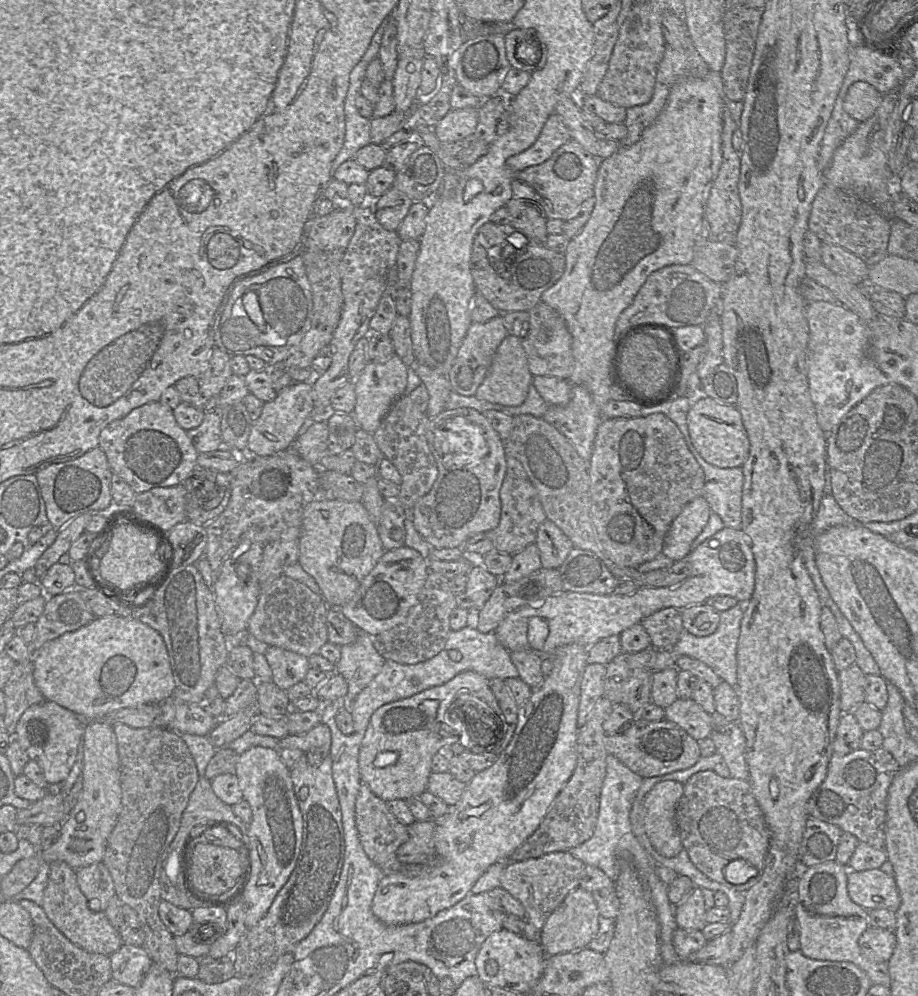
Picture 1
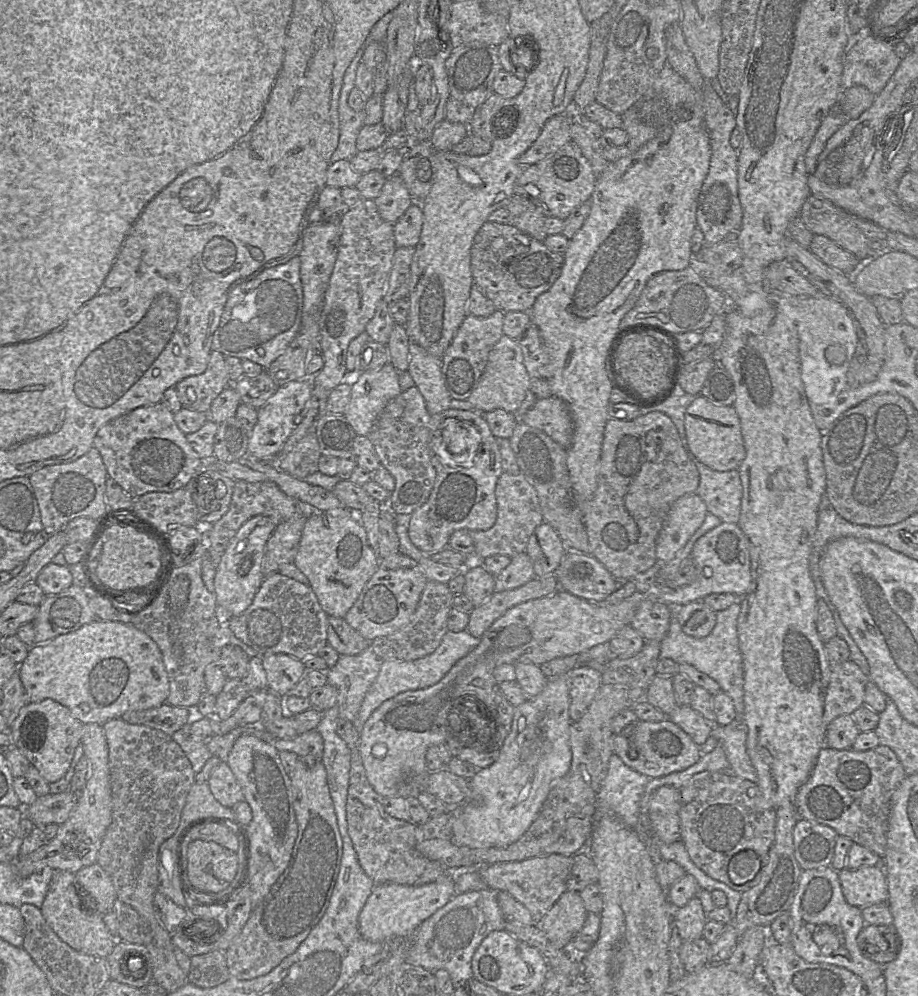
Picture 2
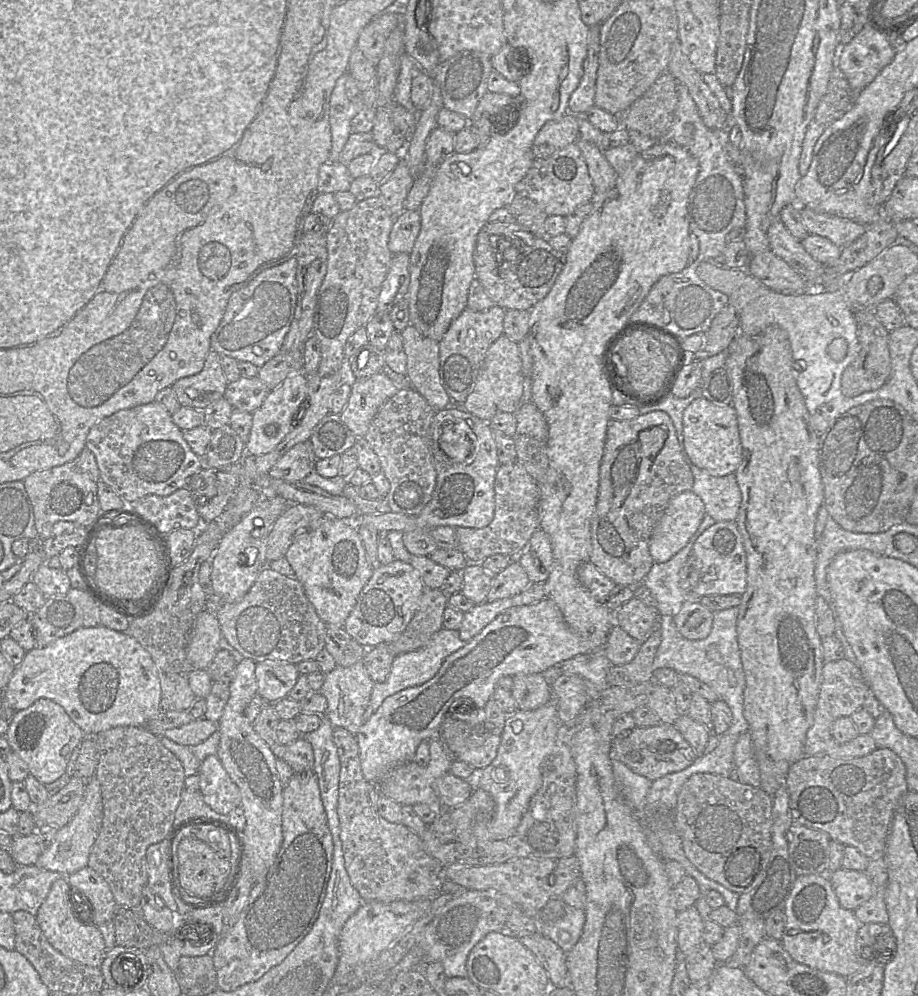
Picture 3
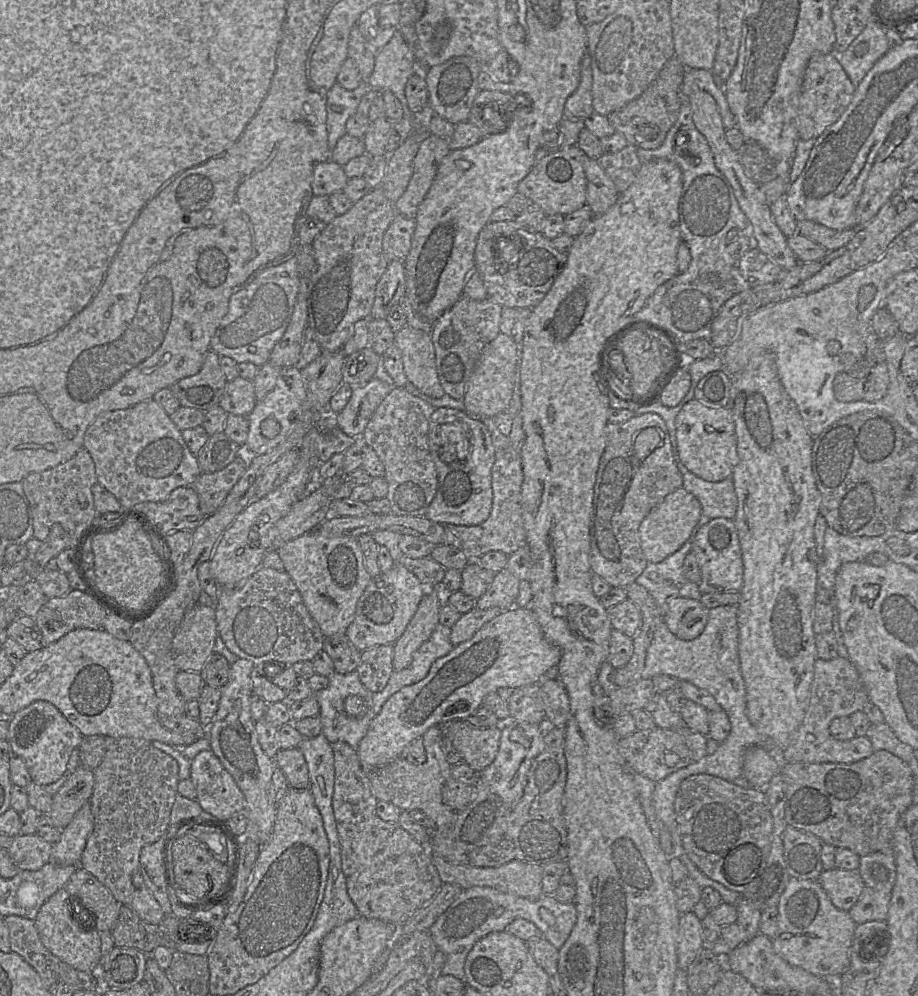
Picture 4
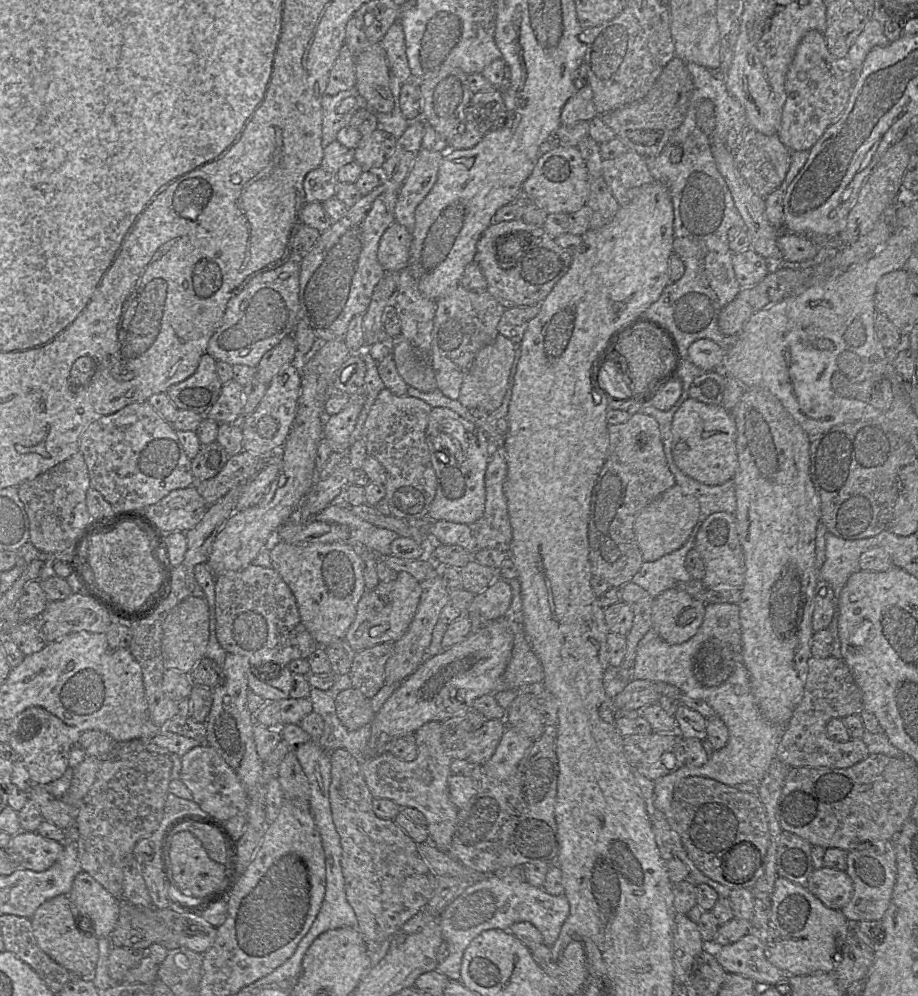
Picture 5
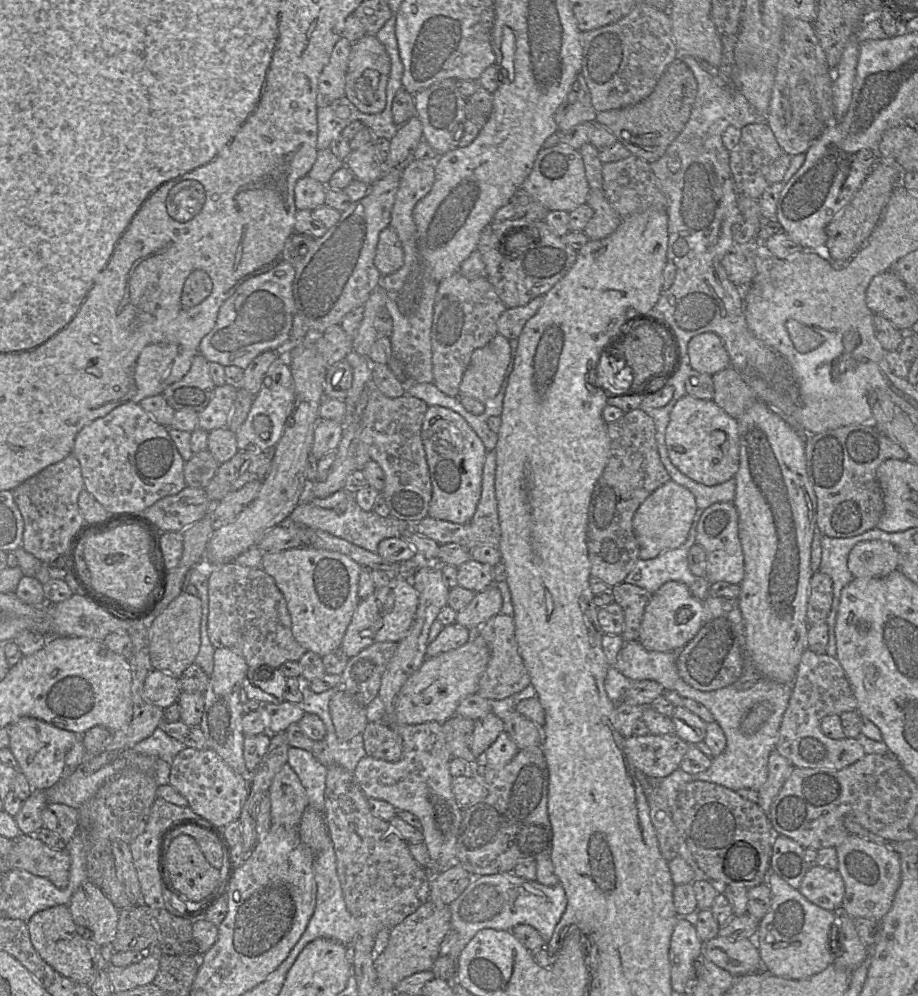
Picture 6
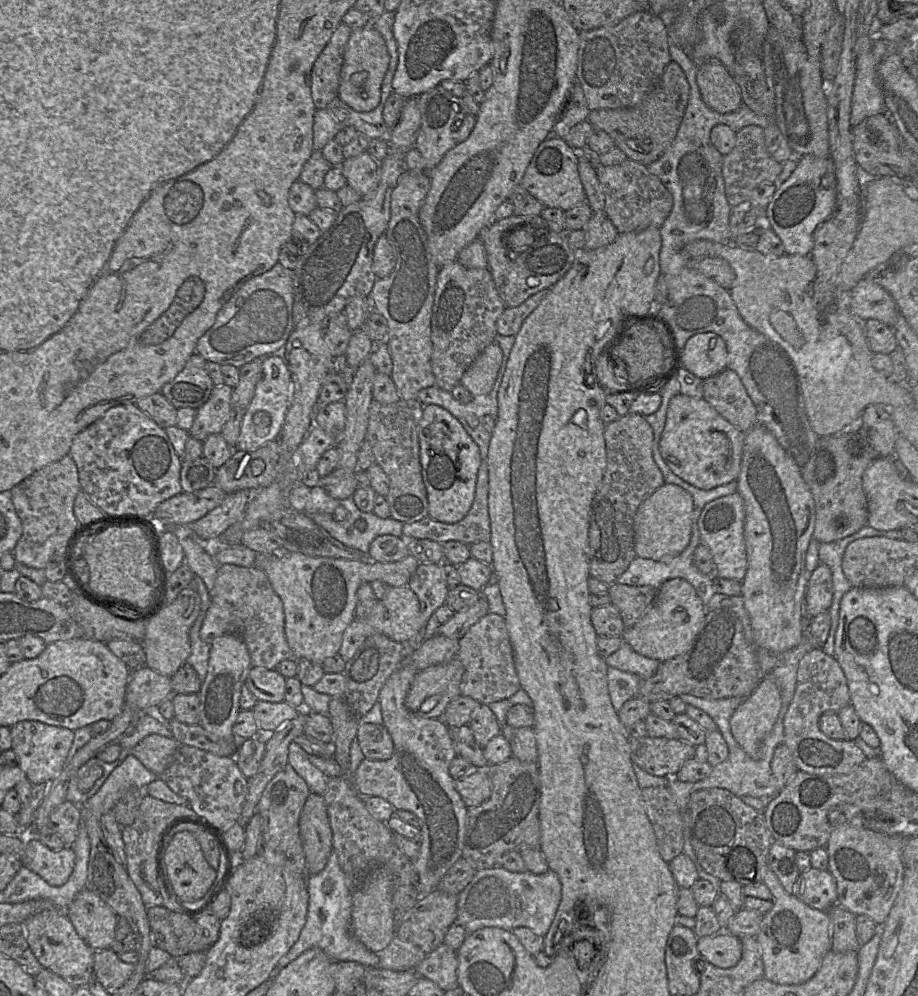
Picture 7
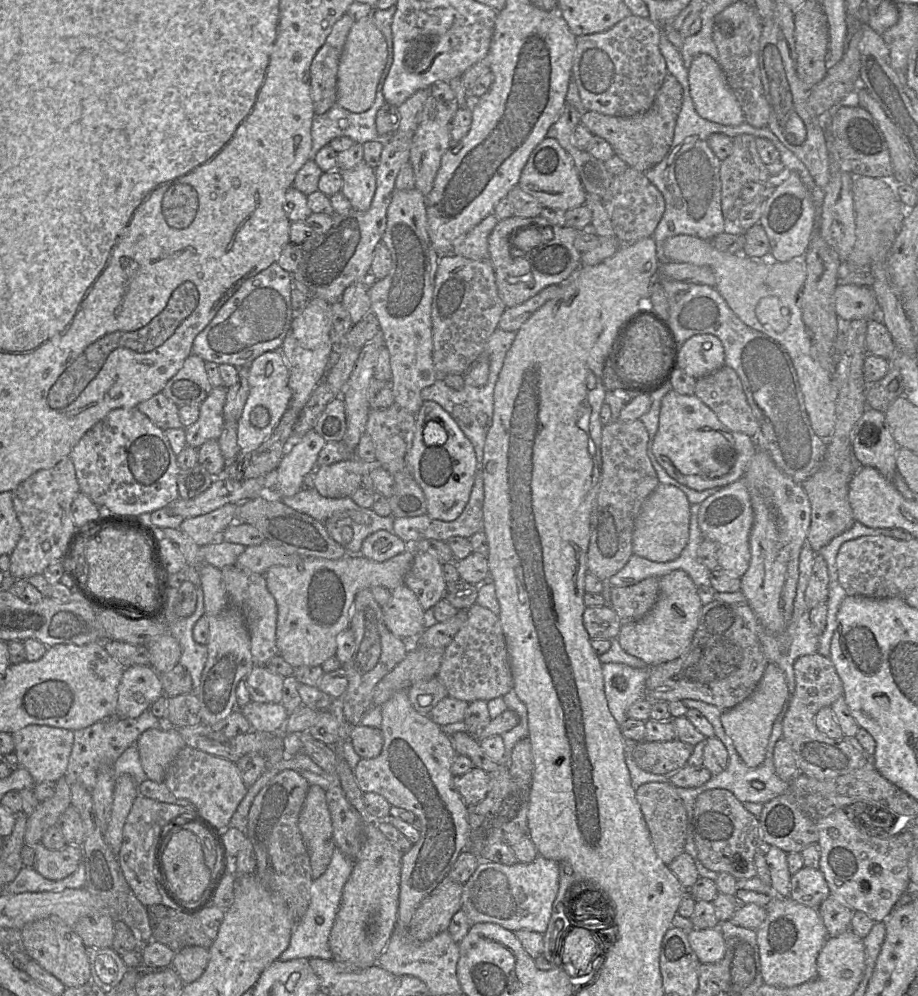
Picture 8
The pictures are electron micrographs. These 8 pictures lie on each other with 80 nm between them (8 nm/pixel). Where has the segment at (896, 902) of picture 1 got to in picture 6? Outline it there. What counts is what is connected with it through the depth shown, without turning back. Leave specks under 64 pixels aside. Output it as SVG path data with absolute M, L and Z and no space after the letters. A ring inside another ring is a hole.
M816 866L809 868L799 887L811 903L833 912L842 912L845 884L837 870Z

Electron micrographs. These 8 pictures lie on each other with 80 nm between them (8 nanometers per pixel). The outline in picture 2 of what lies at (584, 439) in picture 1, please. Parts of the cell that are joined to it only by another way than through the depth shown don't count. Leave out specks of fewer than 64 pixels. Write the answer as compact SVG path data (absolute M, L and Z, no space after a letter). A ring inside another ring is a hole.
M560 398L537 399L519 421L542 430L564 448L571 444L573 422L566 403Z

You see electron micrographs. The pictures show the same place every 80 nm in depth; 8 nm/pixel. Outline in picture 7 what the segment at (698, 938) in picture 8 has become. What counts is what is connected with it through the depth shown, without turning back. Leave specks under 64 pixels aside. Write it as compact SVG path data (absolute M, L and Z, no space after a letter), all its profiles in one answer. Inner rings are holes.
M722 929L720 932L698 939L701 958L720 968L732 968L742 957L741 939Z

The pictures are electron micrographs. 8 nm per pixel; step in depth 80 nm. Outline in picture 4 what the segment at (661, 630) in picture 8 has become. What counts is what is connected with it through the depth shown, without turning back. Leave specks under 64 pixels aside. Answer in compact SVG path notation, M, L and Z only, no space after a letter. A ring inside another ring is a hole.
M669 597L661 619L678 639L690 641L703 632L708 621L708 611L700 600Z

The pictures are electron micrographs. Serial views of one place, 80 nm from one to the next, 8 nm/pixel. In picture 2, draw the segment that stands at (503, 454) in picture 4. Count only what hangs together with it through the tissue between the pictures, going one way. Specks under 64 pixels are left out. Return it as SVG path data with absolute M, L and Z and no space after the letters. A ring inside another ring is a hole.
M502 472L495 487L497 501L497 519L488 530L470 531L474 543L474 554L480 559L500 554L510 558L524 552L536 527L543 522L537 492L520 472L510 474Z

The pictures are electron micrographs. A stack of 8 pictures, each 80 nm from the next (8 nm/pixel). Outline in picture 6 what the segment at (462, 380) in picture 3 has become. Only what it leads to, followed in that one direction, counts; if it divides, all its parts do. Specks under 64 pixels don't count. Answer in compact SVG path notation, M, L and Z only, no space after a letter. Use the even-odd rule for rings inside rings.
M456 272L438 283L431 327L432 369L435 386L444 394L458 397L462 377L472 353L497 334L497 321L506 310L487 277L467 279Z

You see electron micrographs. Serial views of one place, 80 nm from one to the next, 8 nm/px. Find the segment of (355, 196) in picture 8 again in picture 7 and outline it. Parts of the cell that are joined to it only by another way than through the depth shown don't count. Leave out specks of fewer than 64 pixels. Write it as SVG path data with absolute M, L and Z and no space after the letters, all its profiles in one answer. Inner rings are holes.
M367 151L358 156L345 159L340 170L347 184L362 198L371 195L379 183L379 165Z

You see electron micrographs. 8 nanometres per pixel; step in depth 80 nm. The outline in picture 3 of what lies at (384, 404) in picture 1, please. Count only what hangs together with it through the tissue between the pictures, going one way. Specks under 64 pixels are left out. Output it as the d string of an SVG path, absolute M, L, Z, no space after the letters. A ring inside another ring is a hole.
M382 371L351 386L348 402L340 418L356 438L363 438L383 404L398 392L392 380Z

